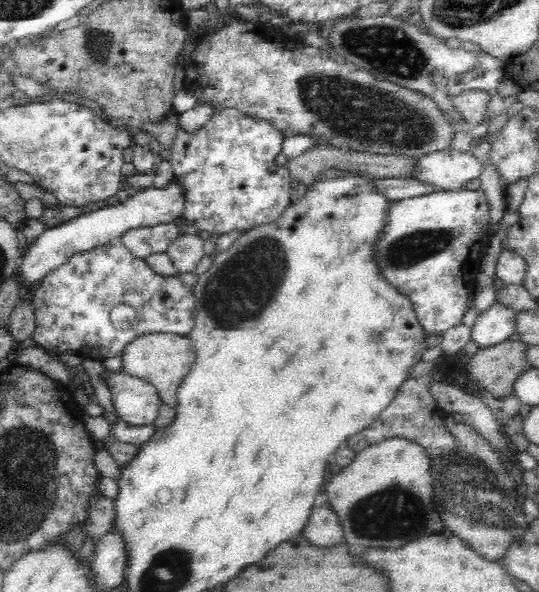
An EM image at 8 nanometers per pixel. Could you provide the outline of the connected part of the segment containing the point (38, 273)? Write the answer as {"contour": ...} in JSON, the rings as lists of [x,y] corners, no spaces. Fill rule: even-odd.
{"contour":[[[173,180],[162,190],[153,187],[142,189],[135,195],[129,196],[122,204],[106,205],[87,213],[80,213],[61,225],[46,228],[32,244],[25,247],[20,266],[16,268],[16,272],[20,273],[24,292],[30,293],[36,283],[68,262],[75,254],[88,252],[96,246],[122,242],[128,230],[173,222],[175,218],[182,216],[184,202],[184,194],[181,193],[180,185]]]}

